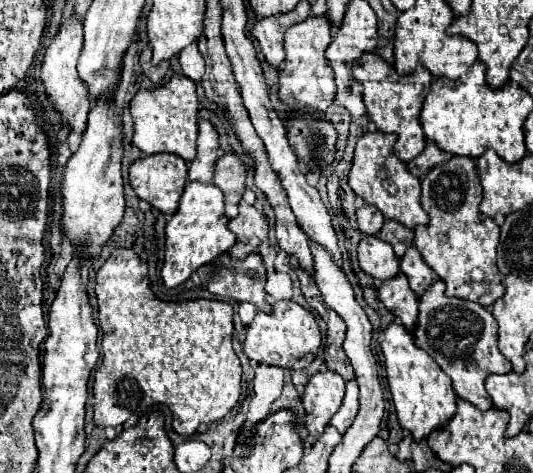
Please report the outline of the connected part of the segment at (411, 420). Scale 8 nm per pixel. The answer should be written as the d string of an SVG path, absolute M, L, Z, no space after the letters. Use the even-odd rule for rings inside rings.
M391 322L383 330L383 342L381 350L385 356L385 370L387 370L387 380L389 388L393 394L395 410L401 428L411 432L413 440L429 436L433 430L441 428L447 424L447 420L455 414L455 390L451 386L451 378L431 360L427 352L415 346L411 332L399 324Z

